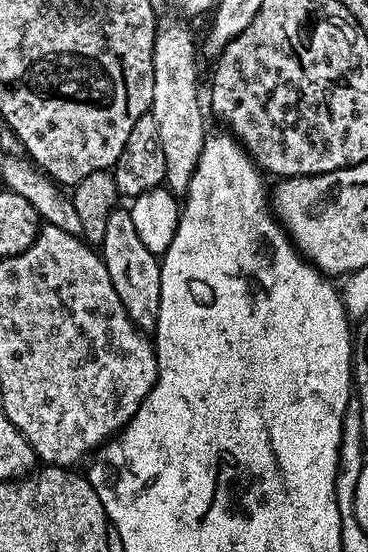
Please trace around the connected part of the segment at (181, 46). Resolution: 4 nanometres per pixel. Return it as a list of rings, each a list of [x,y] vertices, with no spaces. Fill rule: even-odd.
[[[160,22],[155,29],[155,44],[153,45],[153,101],[151,102],[150,115],[153,121],[157,121],[157,137],[161,137],[161,150],[165,152],[165,186],[168,191],[174,193],[176,197],[183,197],[187,194],[187,186],[193,177],[193,169],[197,169],[197,161],[201,157],[201,149],[203,142],[206,141],[209,131],[203,128],[203,111],[205,115],[205,107],[199,104],[199,67],[195,64],[195,51],[197,55],[197,39],[191,36],[191,31],[183,23],[163,23]]]

